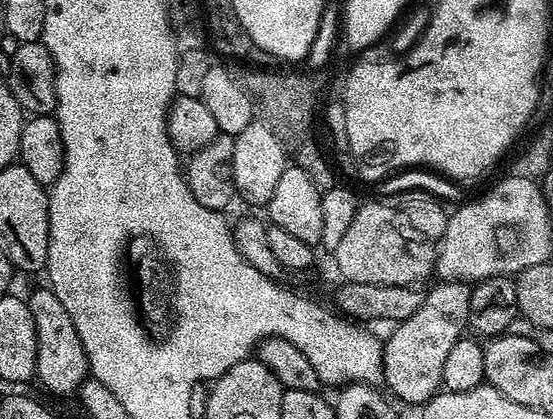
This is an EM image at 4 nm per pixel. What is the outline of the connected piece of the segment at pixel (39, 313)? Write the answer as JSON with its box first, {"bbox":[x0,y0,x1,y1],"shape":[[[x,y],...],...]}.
{"bbox":[26,284,88,395],"shape":[[[41,284],[26,301],[30,308],[30,316],[34,316],[34,328],[38,338],[38,358],[36,360],[35,381],[41,382],[52,394],[75,395],[83,382],[88,381],[88,357],[86,348],[82,348],[82,340],[78,340],[78,328],[74,328],[74,320],[70,320],[70,312],[58,296],[54,296],[51,286]]]}

